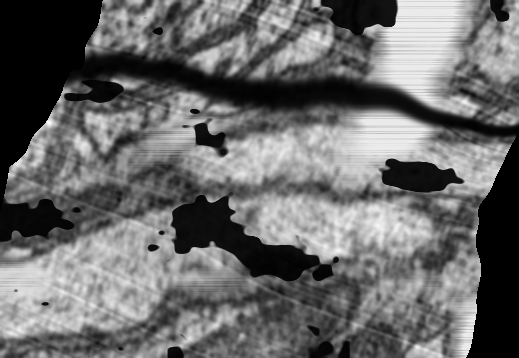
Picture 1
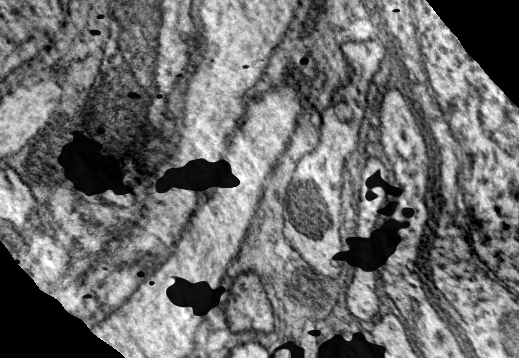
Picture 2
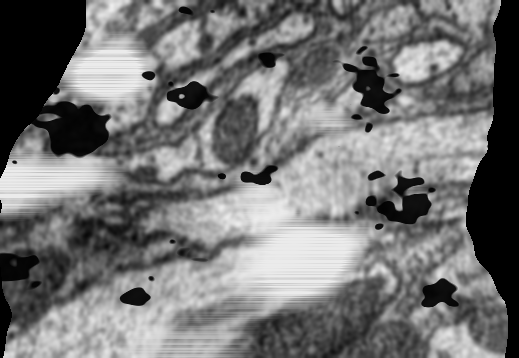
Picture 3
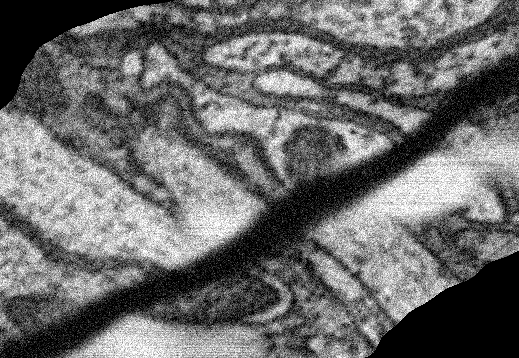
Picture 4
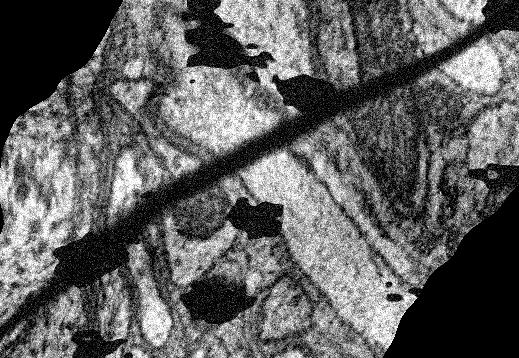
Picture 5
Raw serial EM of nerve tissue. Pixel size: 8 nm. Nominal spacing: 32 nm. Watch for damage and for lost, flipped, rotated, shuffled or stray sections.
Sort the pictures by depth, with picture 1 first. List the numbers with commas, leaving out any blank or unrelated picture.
1, 2, 3, 4, 5

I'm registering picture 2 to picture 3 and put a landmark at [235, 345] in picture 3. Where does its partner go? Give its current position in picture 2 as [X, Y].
[154, 68]

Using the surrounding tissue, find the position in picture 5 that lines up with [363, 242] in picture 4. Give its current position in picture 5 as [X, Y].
[365, 283]

